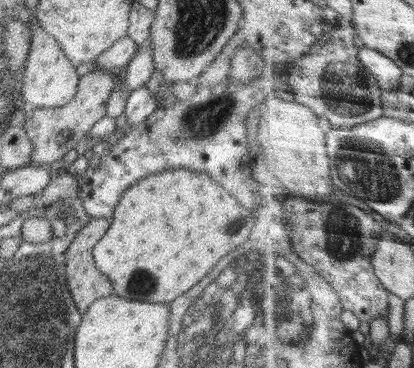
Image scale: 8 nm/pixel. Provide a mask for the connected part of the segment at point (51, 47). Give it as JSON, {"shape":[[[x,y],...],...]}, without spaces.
{"shape":[[[35,17],[29,23],[33,26],[32,41],[24,65],[20,73],[21,98],[25,107],[30,108],[61,108],[75,97],[78,90],[79,76],[76,74],[76,67],[71,64],[60,47],[60,44],[47,34],[40,24],[35,22]]]}

